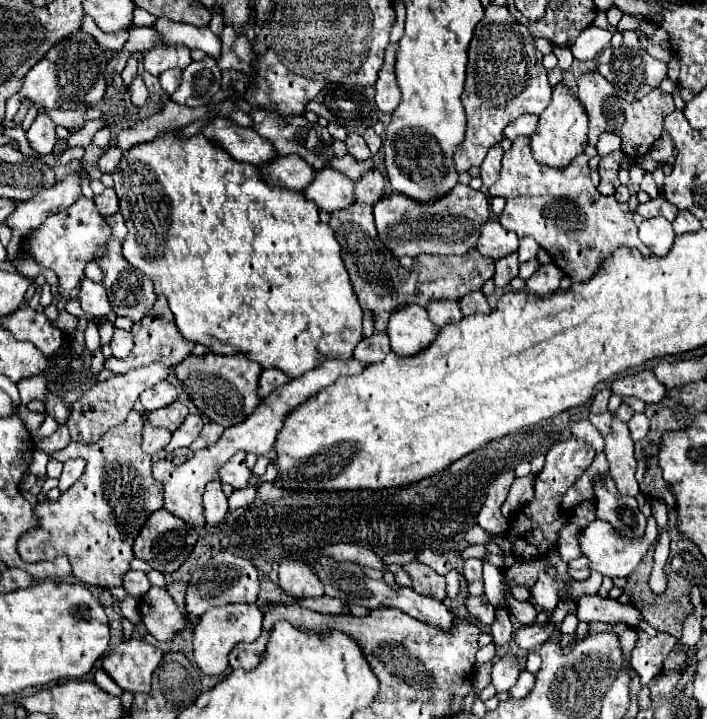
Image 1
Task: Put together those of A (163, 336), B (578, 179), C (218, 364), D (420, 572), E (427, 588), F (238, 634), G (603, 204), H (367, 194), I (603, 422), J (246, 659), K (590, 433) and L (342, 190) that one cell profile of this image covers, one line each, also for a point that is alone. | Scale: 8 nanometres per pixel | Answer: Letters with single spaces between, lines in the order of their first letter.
A
B G
C
D E
F
H
I
J
K
L

